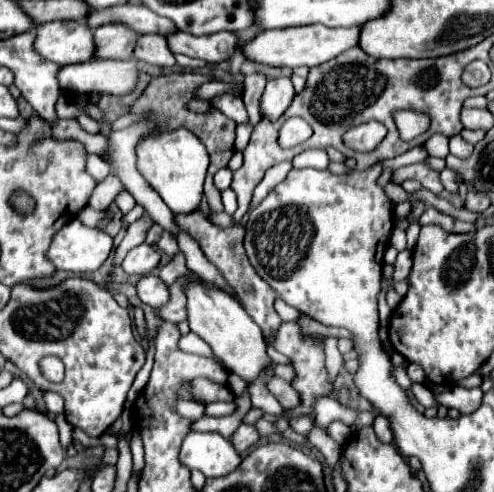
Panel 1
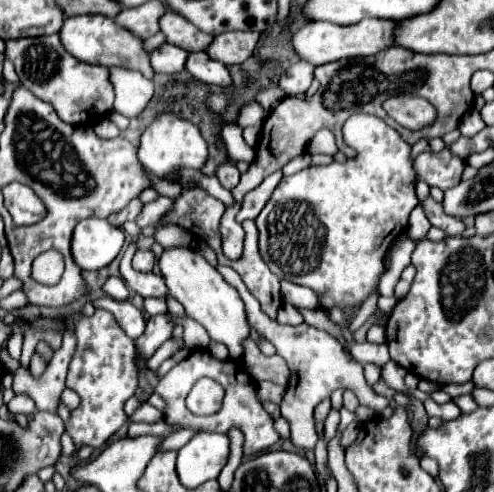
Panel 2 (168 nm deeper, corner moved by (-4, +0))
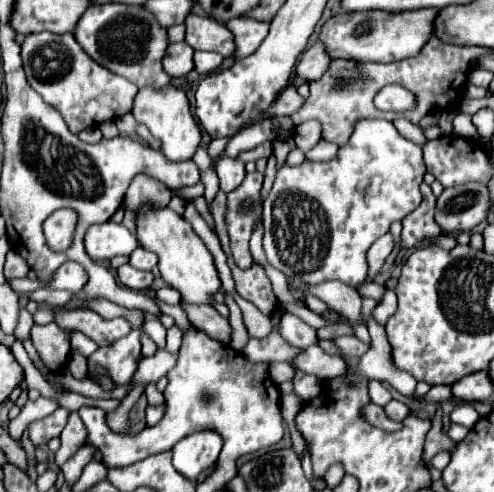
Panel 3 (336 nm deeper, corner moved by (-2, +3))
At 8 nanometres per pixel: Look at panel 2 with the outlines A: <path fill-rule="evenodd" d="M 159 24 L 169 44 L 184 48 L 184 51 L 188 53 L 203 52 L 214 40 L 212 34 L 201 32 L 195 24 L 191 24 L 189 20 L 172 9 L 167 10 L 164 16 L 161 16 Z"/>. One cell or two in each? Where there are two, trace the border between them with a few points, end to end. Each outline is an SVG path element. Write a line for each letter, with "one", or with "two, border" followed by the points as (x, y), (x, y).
A: one

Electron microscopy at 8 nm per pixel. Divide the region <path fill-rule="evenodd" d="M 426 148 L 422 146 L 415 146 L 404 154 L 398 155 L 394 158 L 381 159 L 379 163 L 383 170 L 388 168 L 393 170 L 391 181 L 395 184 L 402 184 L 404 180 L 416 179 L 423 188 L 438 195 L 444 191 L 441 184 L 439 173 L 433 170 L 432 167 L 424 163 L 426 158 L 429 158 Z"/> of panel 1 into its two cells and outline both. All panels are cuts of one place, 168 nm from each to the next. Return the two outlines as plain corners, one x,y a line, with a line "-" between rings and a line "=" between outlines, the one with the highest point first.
415,146
404,154
398,155
394,158
381,159
379,163
383,167
383,170
388,168
391,170
397,170
406,165
424,163
426,158
429,158
429,154
426,151
426,148
422,146
=
425,163
410,164
393,170
391,181
400,185
408,178
416,179
416,181
419,181
420,184
422,184
421,186
423,188
426,188
426,190
429,190
436,195
445,190
442,186
443,184
441,184
439,173

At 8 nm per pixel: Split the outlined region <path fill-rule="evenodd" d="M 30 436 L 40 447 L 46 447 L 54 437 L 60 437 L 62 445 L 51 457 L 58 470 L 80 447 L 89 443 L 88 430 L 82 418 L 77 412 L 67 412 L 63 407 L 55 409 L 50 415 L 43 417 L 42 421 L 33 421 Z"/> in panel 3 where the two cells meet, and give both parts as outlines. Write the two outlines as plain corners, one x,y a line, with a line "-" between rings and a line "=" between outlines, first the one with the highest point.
59,407
50,415
43,417
42,421
33,421
30,426
31,440
36,441
40,447
46,447
49,441
62,434
67,424
67,416
67,409
=
69,412
67,424
59,437
62,445
51,457
58,470
61,469
68,459
75,455
80,447
84,447
84,445
89,443
87,427
77,412

